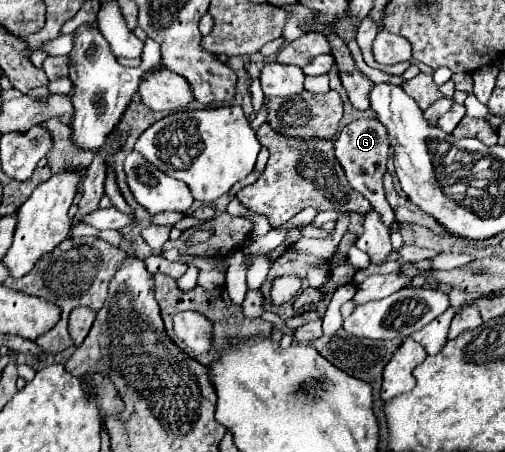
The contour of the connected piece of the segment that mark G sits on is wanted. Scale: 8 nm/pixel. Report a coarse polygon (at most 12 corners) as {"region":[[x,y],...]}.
{"region":[[378,119],[348,123],[334,155],[348,183],[391,230],[384,199],[388,131]]}

